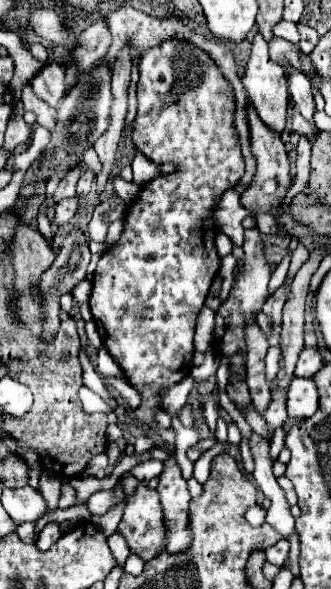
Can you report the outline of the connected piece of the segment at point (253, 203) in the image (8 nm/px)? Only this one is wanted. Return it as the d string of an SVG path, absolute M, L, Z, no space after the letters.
M247 103L247 119L249 119L249 137L251 137L251 153L257 161L257 173L253 177L253 183L245 193L241 193L241 205L251 213L273 213L279 215L279 201L285 197L291 175L289 175L289 157L285 151L285 143L281 141L281 135L267 129L267 125L255 115L255 107Z

